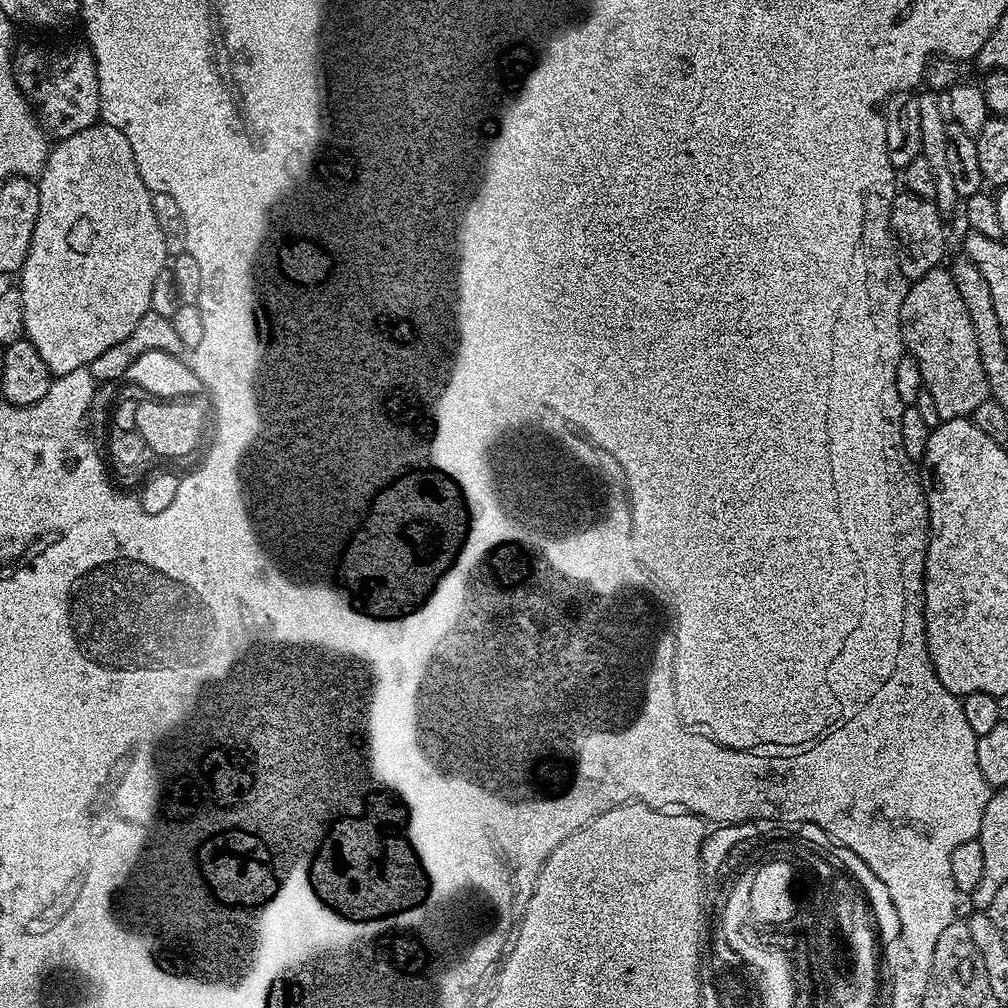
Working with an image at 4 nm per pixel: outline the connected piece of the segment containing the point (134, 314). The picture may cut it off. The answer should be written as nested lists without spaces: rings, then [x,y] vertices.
[[[97,122],[57,143],[49,151],[38,183],[38,222],[26,262],[18,273],[18,287],[24,307],[25,337],[57,377],[88,368],[102,350],[110,350],[114,342],[122,342],[138,326],[138,318],[150,311],[150,290],[154,290],[158,274],[165,272],[170,257],[154,214],[153,193],[138,174],[134,150],[130,150],[122,130]]]

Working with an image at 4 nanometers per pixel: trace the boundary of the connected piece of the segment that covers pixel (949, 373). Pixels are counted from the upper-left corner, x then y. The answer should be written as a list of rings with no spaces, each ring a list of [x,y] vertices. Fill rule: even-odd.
[[[947,267],[932,268],[922,274],[922,278],[909,283],[900,311],[900,333],[907,355],[914,357],[918,362],[918,370],[922,370],[924,392],[932,399],[932,408],[940,415],[941,421],[971,417],[972,412],[978,410],[984,400],[989,399],[986,372],[982,370],[982,360],[978,358],[978,344],[974,342],[974,326],[970,322],[970,314],[966,314],[962,294],[958,294],[958,286],[954,286],[954,278]]]

